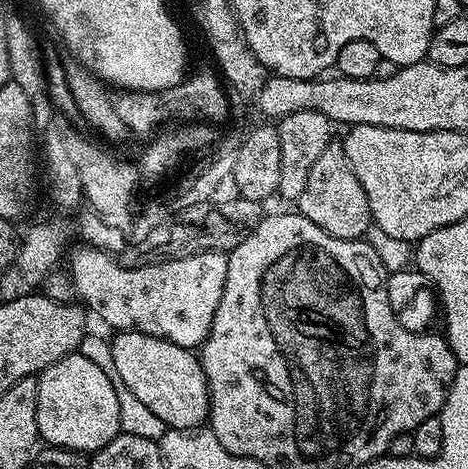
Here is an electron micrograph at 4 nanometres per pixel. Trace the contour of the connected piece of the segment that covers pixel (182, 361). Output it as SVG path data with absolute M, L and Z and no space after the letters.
M123 329L109 338L112 363L116 363L116 371L124 384L132 390L132 395L148 407L148 411L160 415L167 429L194 431L207 424L210 415L210 388L202 370L199 354L193 349L176 347L176 343L168 343L159 337L144 335L135 329Z

